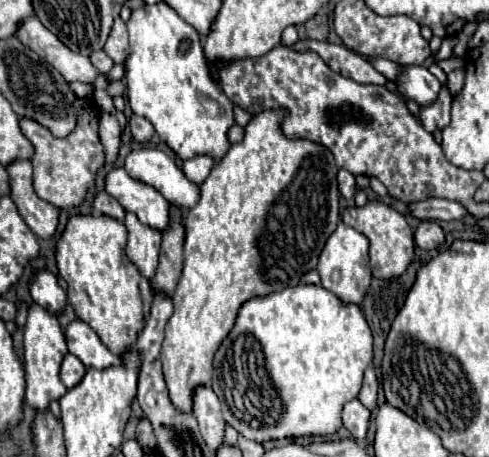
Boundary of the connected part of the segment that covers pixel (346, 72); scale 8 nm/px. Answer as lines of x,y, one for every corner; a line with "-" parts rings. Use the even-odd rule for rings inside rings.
299,39
289,47
291,51
315,51
335,73
341,73
343,77
349,77
357,83
373,83
373,85
385,85
385,77
359,53
351,51
345,45
333,45
313,39

